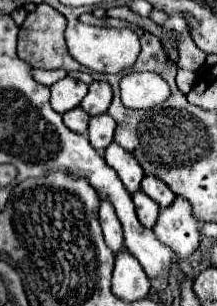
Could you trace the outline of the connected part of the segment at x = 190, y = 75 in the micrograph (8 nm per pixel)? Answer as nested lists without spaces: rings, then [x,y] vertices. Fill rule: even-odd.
[[[178,69],[176,76],[176,83],[178,88],[184,93],[188,94],[192,87],[198,80],[197,74],[193,72],[187,72],[182,69]]]

